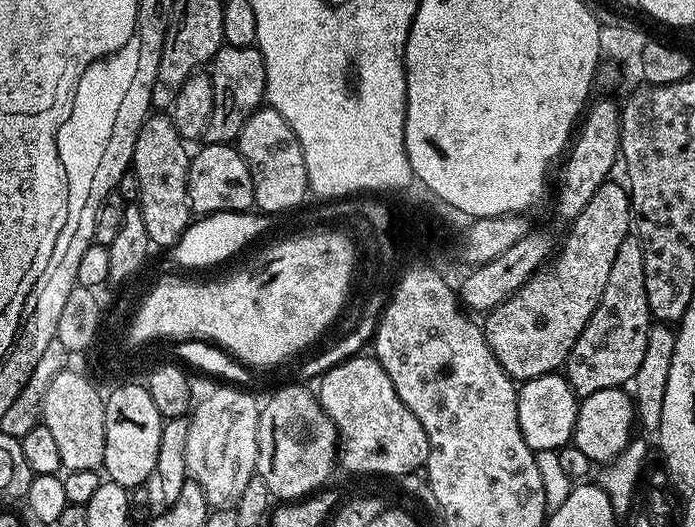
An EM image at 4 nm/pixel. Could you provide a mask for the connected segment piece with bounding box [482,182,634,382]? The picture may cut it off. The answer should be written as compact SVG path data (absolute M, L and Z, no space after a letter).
M612 183L598 186L594 198L586 202L586 210L570 221L572 229L564 245L561 248L559 245L558 255L551 261L552 268L550 264L535 272L513 296L483 317L484 337L494 358L517 382L563 369L578 334L590 322L602 290L606 290L618 246L622 246L634 224L629 189L623 183Z

